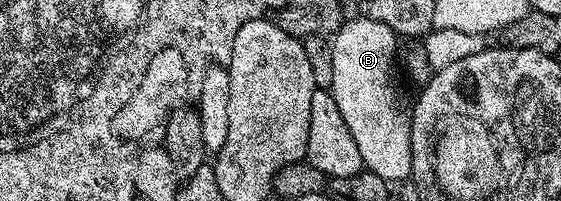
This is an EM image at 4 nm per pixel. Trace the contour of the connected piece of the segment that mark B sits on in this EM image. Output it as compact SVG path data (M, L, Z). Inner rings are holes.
M364 16L346 19L332 41L334 75L330 94L359 147L364 167L390 184L406 181L413 170L410 120L412 115L399 104L393 84L393 64L398 35L387 24Z

